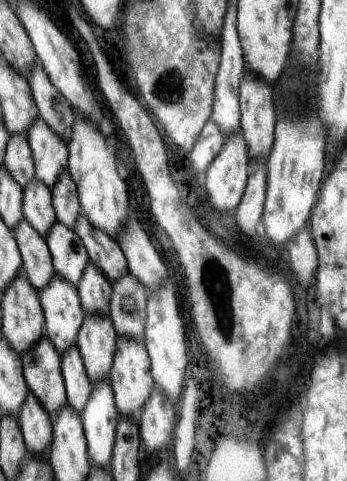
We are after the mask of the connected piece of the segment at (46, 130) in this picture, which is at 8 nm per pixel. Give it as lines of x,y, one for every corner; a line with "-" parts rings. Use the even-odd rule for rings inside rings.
41,118
26,134
34,160
35,179
51,191
59,177
68,170
68,146
47,126

